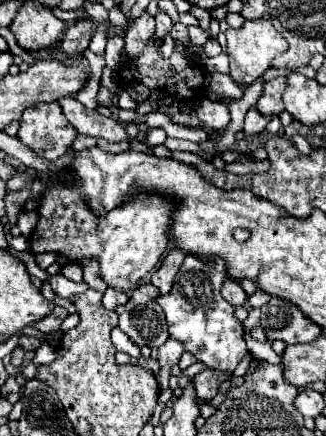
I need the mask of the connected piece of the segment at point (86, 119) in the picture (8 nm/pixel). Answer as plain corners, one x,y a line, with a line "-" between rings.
64,98
62,102
64,114
68,122
76,128
78,134
84,136
94,136
94,138
104,138
104,136
124,136
122,126
116,124
112,118
104,118
96,110
84,108
80,102
72,102
72,98

